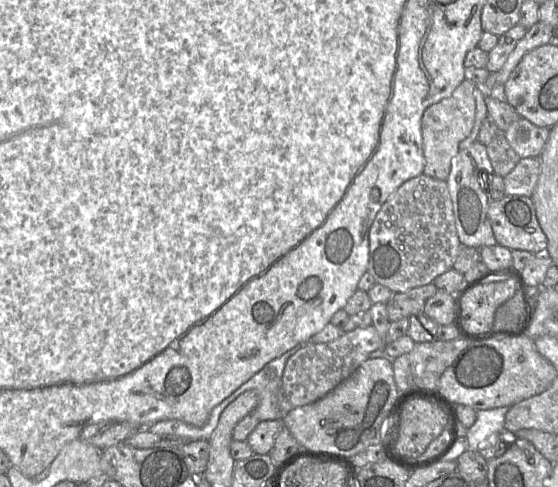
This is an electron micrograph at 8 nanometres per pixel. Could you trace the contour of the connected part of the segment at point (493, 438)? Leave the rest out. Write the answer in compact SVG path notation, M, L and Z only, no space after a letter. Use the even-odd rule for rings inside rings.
M503 406L477 411L476 421L467 431L467 451L479 451L483 442L496 446L498 439L501 439L500 434L509 432L505 429L508 410L508 406Z

